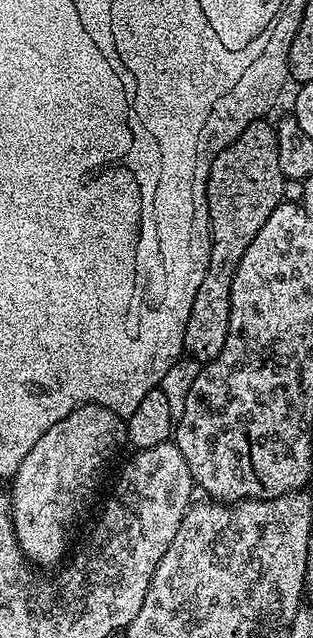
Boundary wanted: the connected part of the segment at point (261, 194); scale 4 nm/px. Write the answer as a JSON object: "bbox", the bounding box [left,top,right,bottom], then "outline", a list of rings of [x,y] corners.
{"bbox":[185,119,287,363],"outline":[[[255,119],[246,125],[227,148],[216,150],[210,161],[205,198],[209,208],[211,259],[207,263],[207,275],[203,275],[199,291],[195,291],[195,303],[191,303],[191,315],[185,328],[185,353],[192,360],[208,363],[223,351],[231,319],[231,283],[235,271],[243,259],[243,251],[251,247],[251,239],[259,235],[259,227],[263,227],[271,211],[282,204],[285,188],[287,182],[279,171],[277,131],[265,119]]]}

